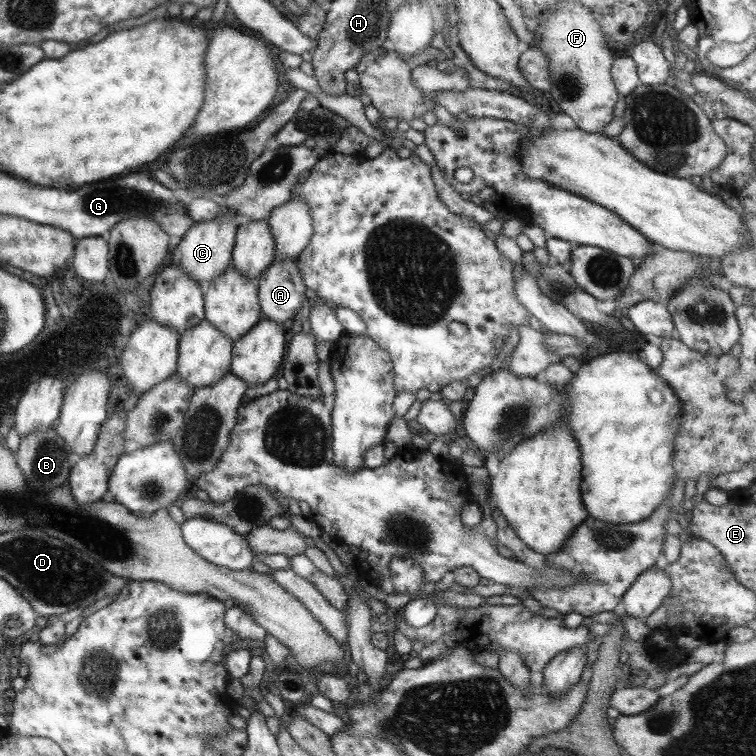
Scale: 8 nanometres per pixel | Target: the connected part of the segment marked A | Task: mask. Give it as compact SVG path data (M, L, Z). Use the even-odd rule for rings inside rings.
M273 260L256 279L260 314L285 322L297 314L305 297L305 284L296 260Z

